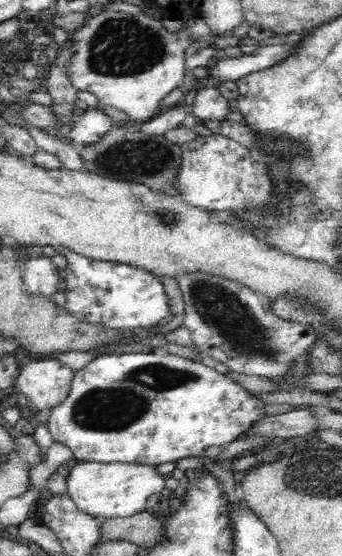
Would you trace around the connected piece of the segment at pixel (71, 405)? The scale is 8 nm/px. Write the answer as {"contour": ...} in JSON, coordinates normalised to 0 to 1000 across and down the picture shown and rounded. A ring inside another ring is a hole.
{"contour":[[[383,633],[383,637],[295,637],[266,647],[243,662],[216,669],[202,709],[196,716],[146,737],[135,766],[149,779],[155,795],[178,795],[216,815],[219,831],[389,831],[389,833],[442,833],[447,838],[480,831],[512,831],[538,824],[582,822],[596,817],[596,809],[611,802],[664,802],[687,790],[702,788],[713,773],[728,773],[743,759],[769,752],[763,734],[781,730],[751,716],[734,716],[722,700],[705,698],[693,687],[664,683],[649,671],[640,671],[611,658],[582,655],[582,649],[541,647],[541,642],[506,637],[412,637],[412,633]]]}

